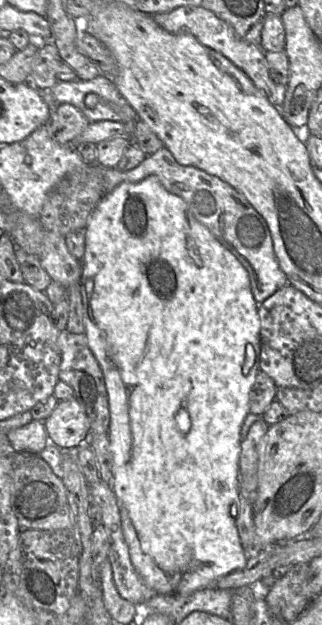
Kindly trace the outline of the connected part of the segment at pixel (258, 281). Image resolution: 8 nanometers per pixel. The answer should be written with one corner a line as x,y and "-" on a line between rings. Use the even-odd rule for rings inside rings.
165,147
148,155
132,170
100,169
104,196
121,183
140,182
152,175
157,176
168,192
182,198
195,219
241,262
249,274
251,290
259,305
288,284
274,253
269,227
249,201
221,178
193,166
180,165

